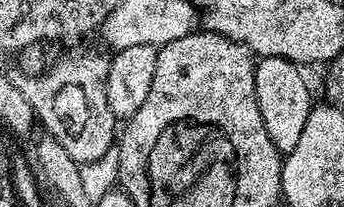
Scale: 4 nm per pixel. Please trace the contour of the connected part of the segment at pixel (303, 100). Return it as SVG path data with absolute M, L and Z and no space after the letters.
M261 57L255 63L257 107L261 107L261 119L265 119L265 131L269 133L269 139L283 155L297 147L301 131L305 131L305 119L309 119L313 108L311 89L303 73L300 66L280 57Z

